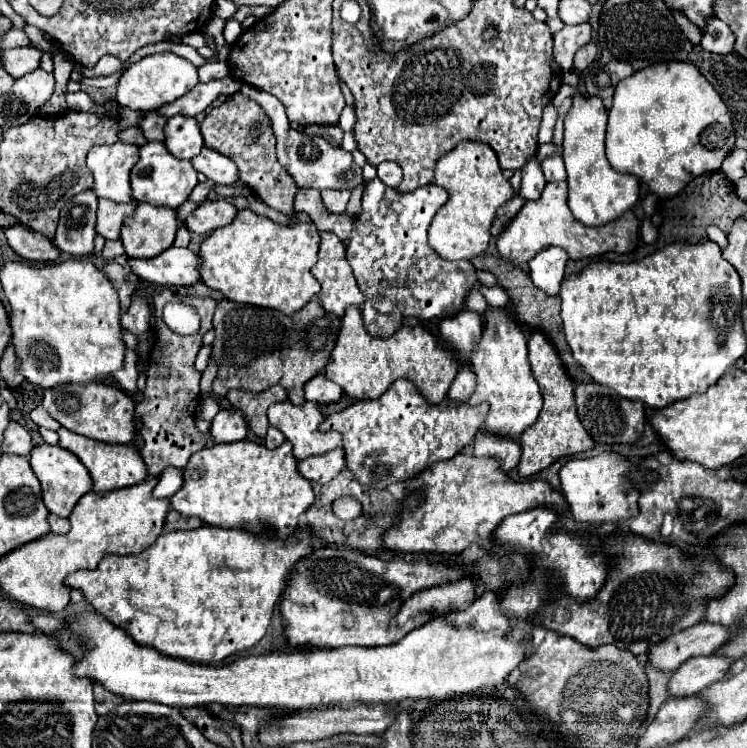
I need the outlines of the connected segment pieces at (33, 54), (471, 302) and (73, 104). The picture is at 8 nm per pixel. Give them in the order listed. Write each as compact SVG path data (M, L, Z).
M19 47L19 49L7 49L5 51L5 71L11 77L23 77L31 73L41 63L41 51L37 47Z
M473 289L469 293L469 297L467 297L467 309L487 309L487 301L485 301L485 297L477 289Z
M83 91L67 93L67 107L69 109L75 109L75 111L91 111L93 109L93 101Z

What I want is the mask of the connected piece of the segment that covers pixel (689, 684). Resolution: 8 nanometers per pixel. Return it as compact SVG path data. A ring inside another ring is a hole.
M691 657L691 661L679 665L679 669L669 679L667 693L669 697L693 697L701 689L723 679L729 665L731 659L725 657Z

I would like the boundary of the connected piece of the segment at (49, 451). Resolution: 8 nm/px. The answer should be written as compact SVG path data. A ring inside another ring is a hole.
M37 445L33 447L31 455L29 455L31 467L43 487L43 501L45 507L49 509L49 513L57 515L57 517L69 517L69 513L73 511L75 503L93 487L93 481L89 477L89 471L83 467L83 463L67 449L63 449L61 445Z

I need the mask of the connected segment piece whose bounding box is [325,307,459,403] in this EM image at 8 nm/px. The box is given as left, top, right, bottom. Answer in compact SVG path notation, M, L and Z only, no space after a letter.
M349 307L341 319L341 331L325 367L325 377L337 383L353 399L377 399L395 379L407 379L417 385L427 403L439 403L447 397L449 385L459 369L457 357L439 345L439 341L423 327L399 329L389 339L371 337L361 319L359 307Z

